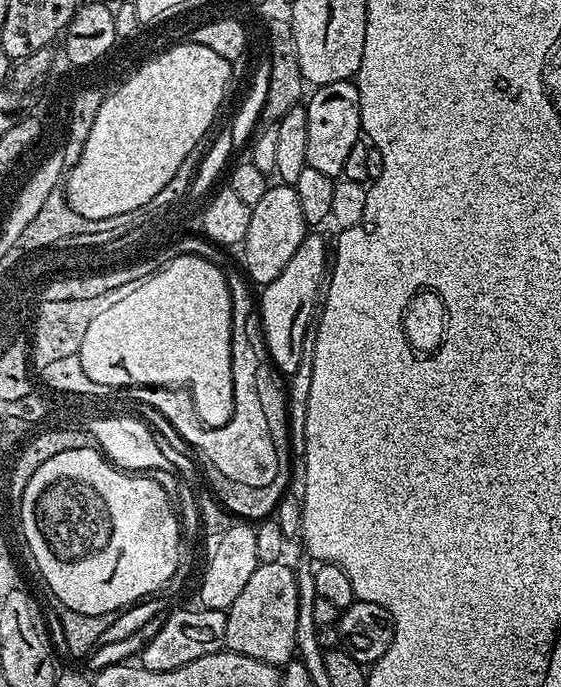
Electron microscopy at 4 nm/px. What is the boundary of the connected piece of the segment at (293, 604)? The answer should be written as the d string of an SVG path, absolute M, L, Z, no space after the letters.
M287 563L259 564L254 575L246 582L242 594L234 598L234 602L226 610L226 638L224 643L227 651L246 654L246 658L261 660L267 664L283 666L297 655L296 638L298 625L298 580L297 573L287 568Z

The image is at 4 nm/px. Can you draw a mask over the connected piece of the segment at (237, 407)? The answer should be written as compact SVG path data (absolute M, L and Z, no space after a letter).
M239 267L224 268L224 277L230 290L232 299L232 416L225 420L222 426L217 428L205 427L201 436L191 437L190 444L200 456L207 453L215 460L214 466L219 465L229 476L235 476L236 480L242 480L247 484L267 484L272 480L273 473L276 472L275 456L273 456L271 441L268 440L267 424L264 422L263 412L260 412L259 396L256 396L255 377L256 360L252 355L252 349L248 347L247 335L244 327L253 323L254 320L254 292L246 279L245 273Z

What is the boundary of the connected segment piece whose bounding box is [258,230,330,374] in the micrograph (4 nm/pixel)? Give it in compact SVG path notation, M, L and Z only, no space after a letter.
M312 230L305 234L290 262L286 262L282 274L278 274L274 282L263 285L261 292L264 293L258 296L258 320L263 327L268 355L271 362L285 374L296 371L301 361L302 338L313 323L322 296L322 285L330 268L329 241L327 244L316 232L319 231Z

